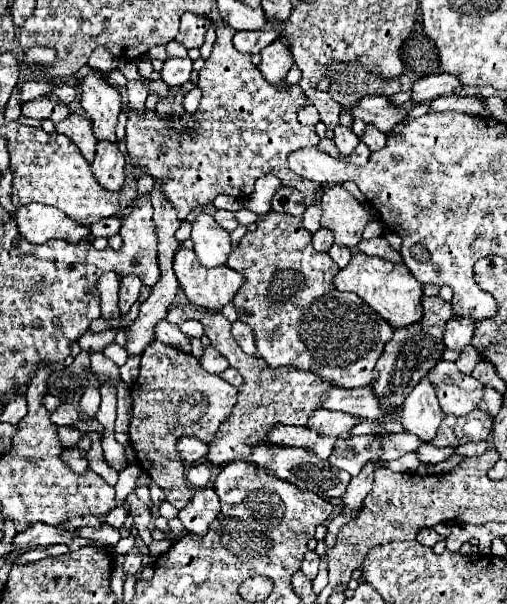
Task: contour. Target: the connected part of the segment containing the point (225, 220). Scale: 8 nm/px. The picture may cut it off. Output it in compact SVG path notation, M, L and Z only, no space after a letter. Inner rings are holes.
M217 210L217 214L215 214L213 218L215 218L215 222L217 222L223 230L227 230L227 232L231 232L231 230L237 228L237 220L235 220L235 214L233 214L233 212Z

